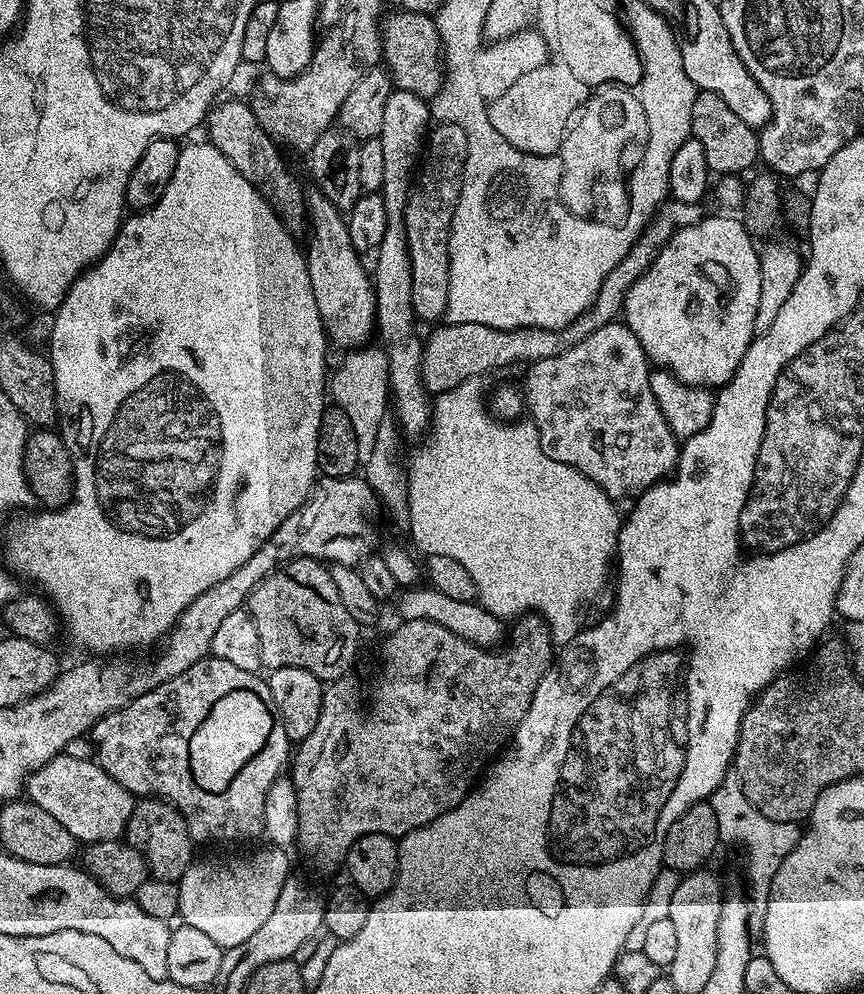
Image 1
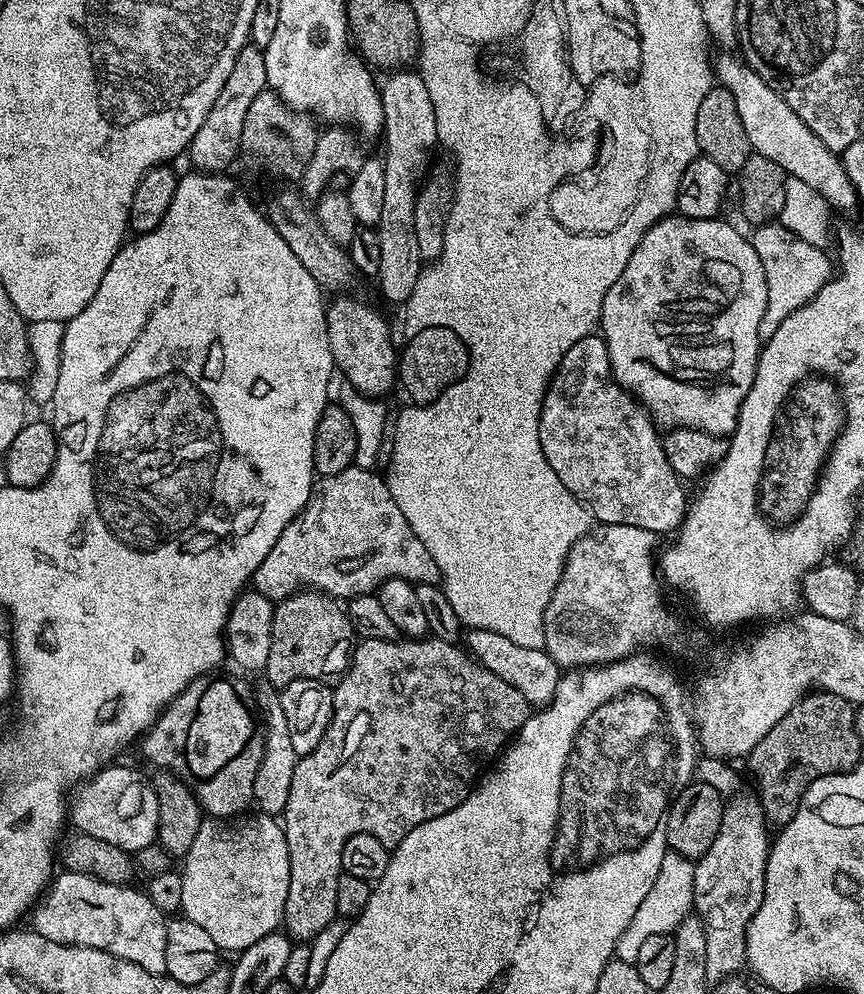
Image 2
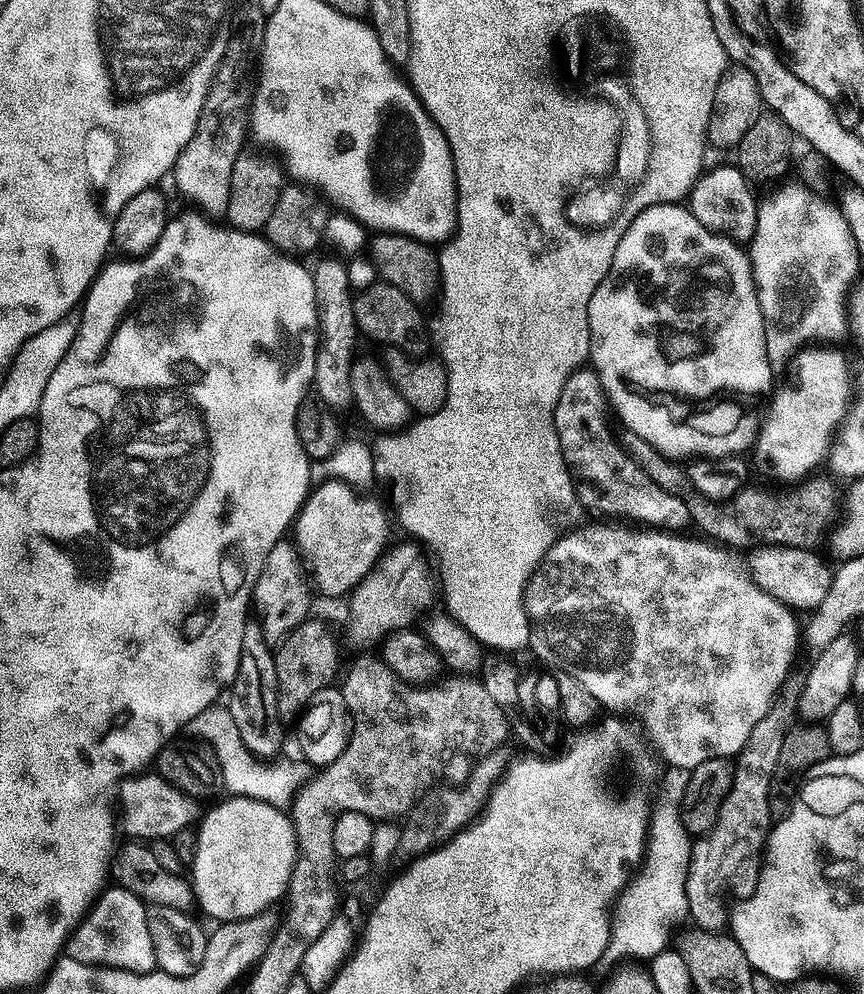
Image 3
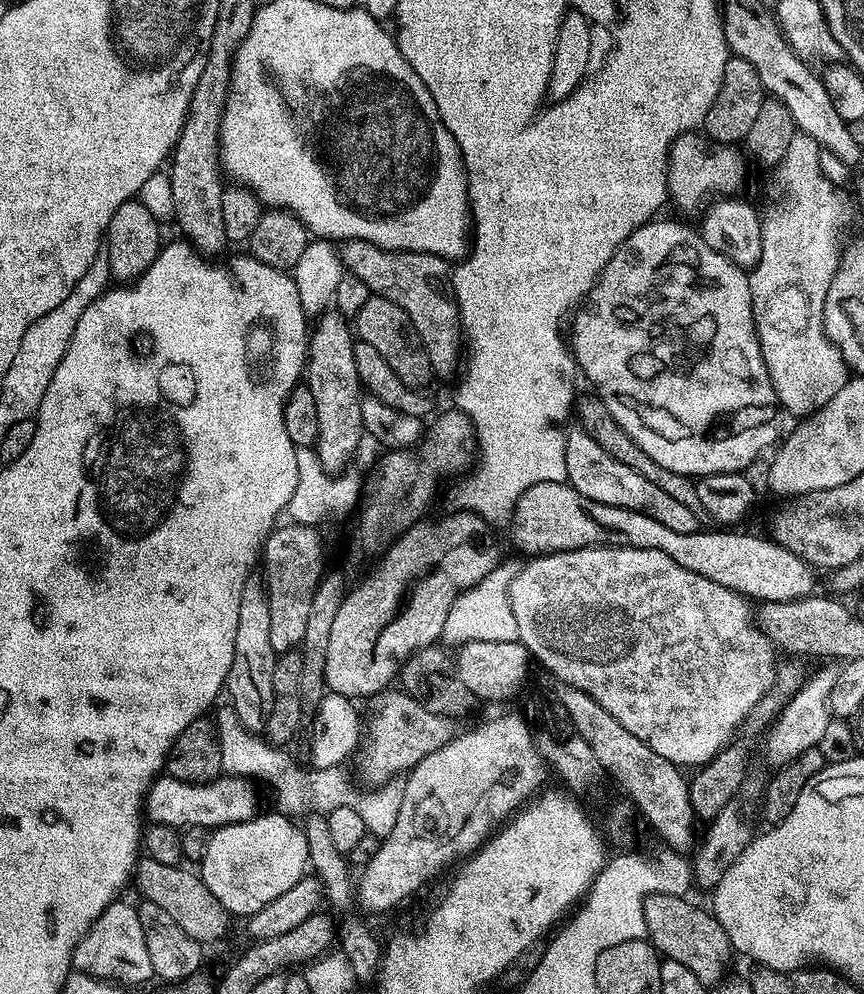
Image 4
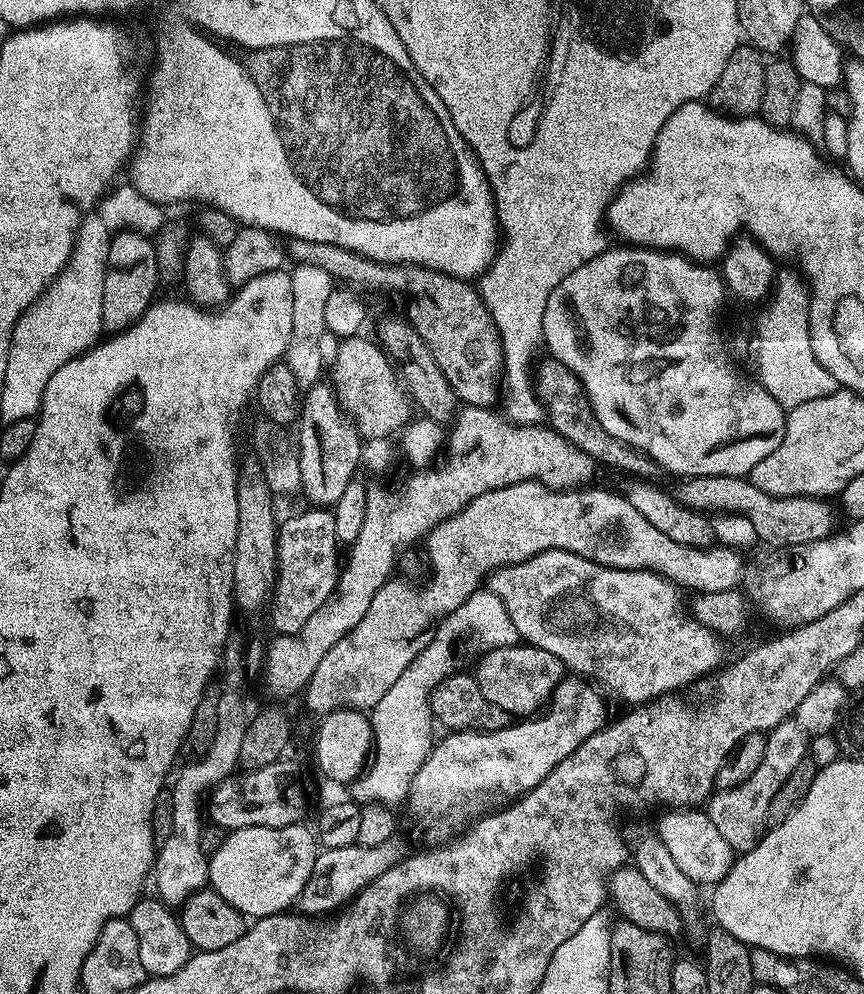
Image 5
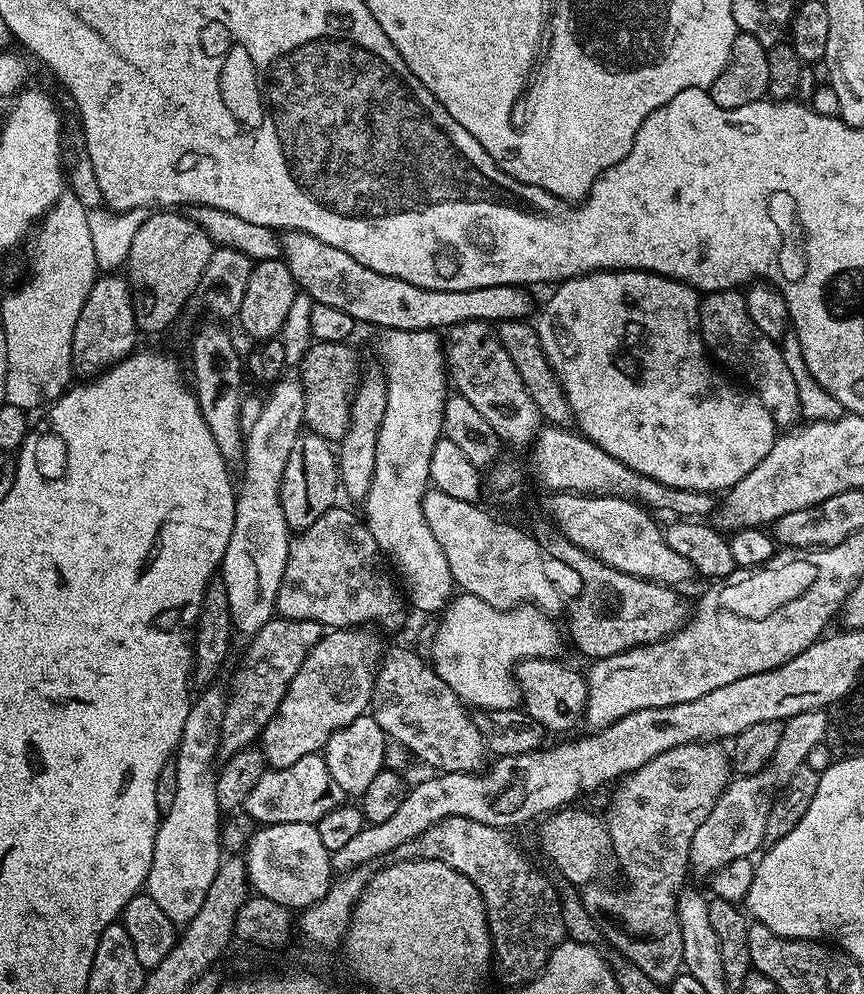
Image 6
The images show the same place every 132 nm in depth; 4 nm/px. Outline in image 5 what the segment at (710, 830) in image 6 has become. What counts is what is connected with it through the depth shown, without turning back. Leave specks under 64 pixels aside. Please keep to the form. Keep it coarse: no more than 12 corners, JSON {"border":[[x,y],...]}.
{"border":[[795,722],[767,733],[758,770],[707,801],[707,819],[749,852],[770,802],[809,755]]}

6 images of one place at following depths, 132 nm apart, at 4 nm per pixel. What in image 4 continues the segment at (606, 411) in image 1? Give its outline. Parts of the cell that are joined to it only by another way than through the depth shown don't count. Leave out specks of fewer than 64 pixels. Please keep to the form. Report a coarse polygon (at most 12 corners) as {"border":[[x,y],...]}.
{"border":[[567,429],[567,483],[678,534],[701,531],[690,506]]}

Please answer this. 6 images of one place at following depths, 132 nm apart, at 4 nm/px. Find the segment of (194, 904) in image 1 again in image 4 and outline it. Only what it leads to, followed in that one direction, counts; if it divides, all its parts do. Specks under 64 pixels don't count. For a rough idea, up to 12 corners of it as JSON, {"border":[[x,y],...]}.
{"border":[[258,814],[213,831],[200,879],[233,917],[309,867],[303,827]]}

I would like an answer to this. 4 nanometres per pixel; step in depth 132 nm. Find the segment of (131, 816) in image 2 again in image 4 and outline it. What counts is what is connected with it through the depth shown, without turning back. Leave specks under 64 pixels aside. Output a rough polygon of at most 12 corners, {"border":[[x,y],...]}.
{"border":[[164,774],[148,790],[151,823],[223,830],[258,815],[255,786],[221,774]]}

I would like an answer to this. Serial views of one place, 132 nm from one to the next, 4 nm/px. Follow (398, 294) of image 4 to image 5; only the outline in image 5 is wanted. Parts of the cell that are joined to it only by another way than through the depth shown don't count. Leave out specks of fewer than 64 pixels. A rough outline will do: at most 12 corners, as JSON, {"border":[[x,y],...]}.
{"border":[[291,238],[293,265],[412,296],[410,323],[461,405],[492,408],[500,331],[471,283]]}

